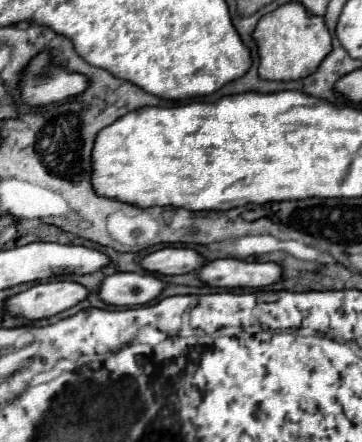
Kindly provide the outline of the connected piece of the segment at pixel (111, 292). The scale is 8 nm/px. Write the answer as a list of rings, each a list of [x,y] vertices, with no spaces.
[[[115,273],[101,285],[101,299],[119,307],[147,305],[167,287],[159,277],[149,273]]]

